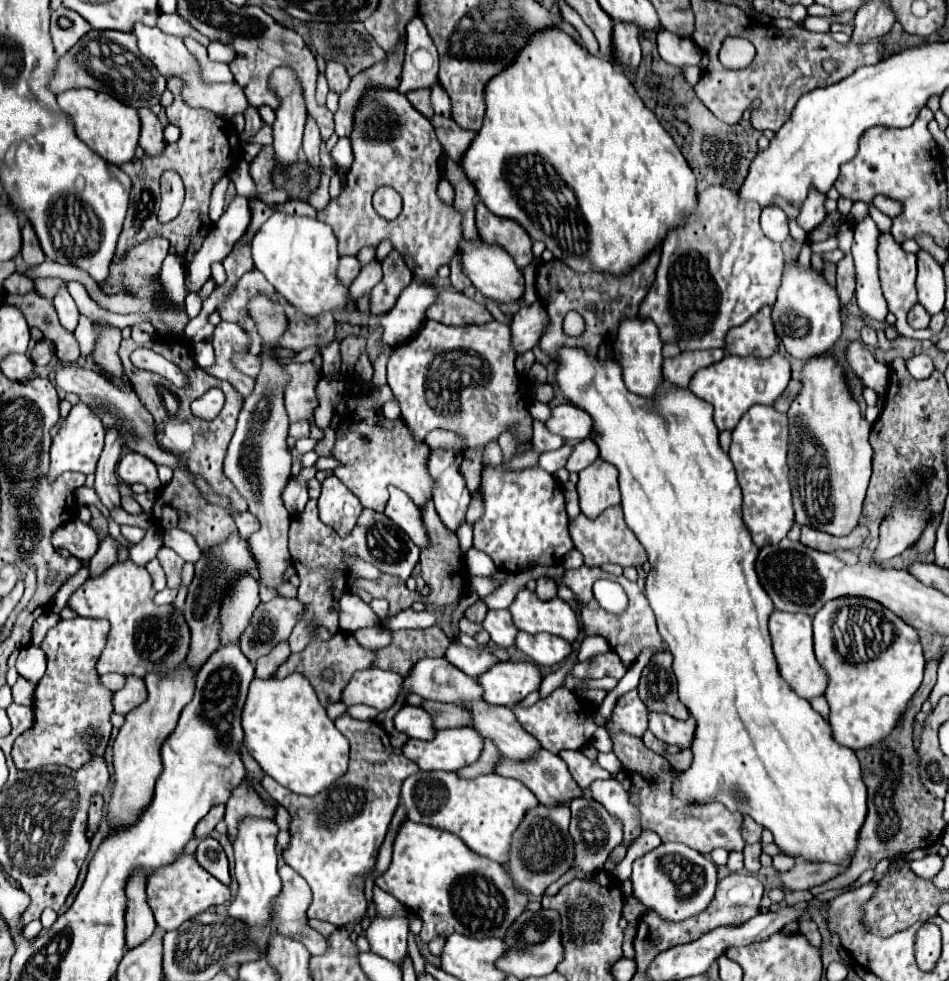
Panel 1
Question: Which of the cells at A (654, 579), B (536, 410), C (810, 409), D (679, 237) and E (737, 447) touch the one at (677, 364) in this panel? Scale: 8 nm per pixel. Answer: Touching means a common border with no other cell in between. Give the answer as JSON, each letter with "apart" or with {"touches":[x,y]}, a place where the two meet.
{"A":{"touches":[675,384]},"B":"apart","C":"apart","D":{"touches":[704,349]},"E":"apart"}

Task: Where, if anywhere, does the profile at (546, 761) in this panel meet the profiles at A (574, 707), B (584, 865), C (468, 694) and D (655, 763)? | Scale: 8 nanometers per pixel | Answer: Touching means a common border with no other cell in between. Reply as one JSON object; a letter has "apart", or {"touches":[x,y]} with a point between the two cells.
{"A":{"touches":[549,750]},"B":{"touches":[576,797]},"C":"apart","D":"apart"}

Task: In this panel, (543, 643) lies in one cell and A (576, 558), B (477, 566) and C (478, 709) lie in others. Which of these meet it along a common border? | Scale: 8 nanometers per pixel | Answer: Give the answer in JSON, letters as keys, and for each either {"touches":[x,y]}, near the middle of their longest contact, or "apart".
{"A":"apart","B":"apart","C":"apart"}

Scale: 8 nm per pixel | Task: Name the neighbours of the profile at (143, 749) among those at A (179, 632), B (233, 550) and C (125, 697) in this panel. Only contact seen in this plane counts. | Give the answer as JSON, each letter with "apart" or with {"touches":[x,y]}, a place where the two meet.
{"A":{"touches":[163,668]},"B":{"touches":[191,664]},"C":{"touches":[141,702]}}

